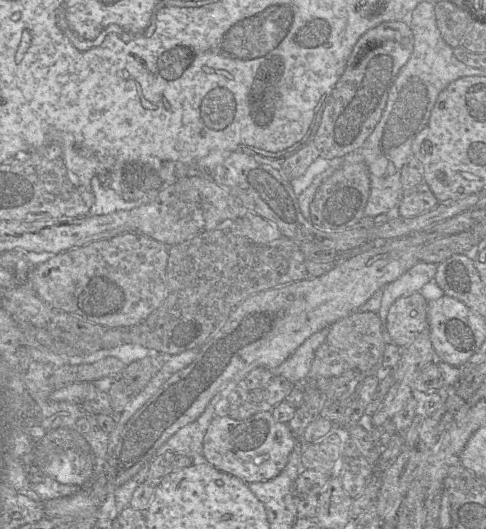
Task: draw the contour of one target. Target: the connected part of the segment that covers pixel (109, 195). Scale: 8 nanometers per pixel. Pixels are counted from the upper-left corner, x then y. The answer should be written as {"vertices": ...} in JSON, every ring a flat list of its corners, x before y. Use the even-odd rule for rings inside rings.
{"vertices":[[95,175,91,179,91,193,94,203,91,213,97,216,120,210,131,210,141,205,141,200,127,201,106,185,105,175]]}

